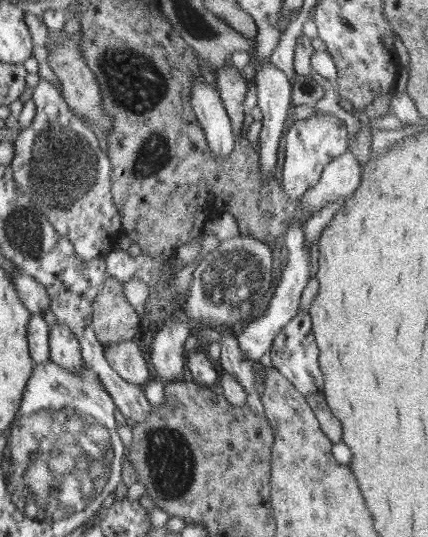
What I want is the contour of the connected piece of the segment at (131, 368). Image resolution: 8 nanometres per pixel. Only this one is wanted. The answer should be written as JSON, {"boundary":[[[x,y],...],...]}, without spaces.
{"boundary":[[[134,340],[107,344],[103,354],[111,368],[127,382],[144,387],[152,379],[143,352]]]}

